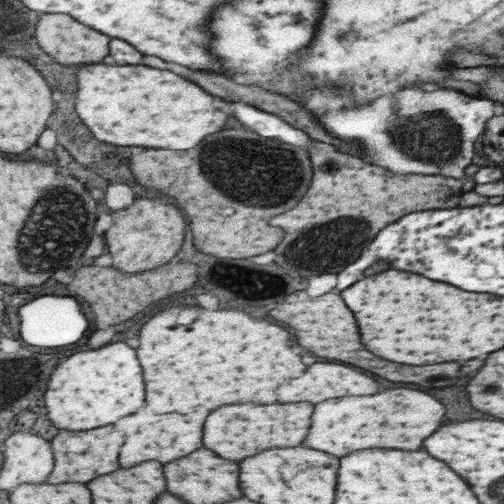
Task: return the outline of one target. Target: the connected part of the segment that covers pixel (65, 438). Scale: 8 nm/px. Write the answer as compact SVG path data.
M104 426L96 430L86 430L86 432L60 429L51 444L54 448L55 468L47 482L50 484L79 482L86 485L96 476L118 470L118 454L120 454L120 446L124 444L124 434L118 432L114 426Z

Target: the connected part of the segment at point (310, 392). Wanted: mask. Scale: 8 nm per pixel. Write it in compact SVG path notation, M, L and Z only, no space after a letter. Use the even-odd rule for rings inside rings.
M316 362L306 368L306 372L290 382L284 382L278 388L278 402L288 404L288 402L310 402L313 405L320 403L328 398L340 398L340 396L370 396L378 392L376 380L370 376L356 372L354 368L346 368L340 364L326 364L326 362Z

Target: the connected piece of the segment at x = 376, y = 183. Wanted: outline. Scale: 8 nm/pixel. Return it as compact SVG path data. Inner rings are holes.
M318 144L310 148L310 160L314 166L314 178L306 192L306 196L300 200L300 204L290 210L290 216L274 216L272 226L280 226L286 232L286 238L280 242L278 248L274 248L276 258L274 262L284 266L286 270L294 272L296 276L322 276L322 274L338 274L348 264L352 264L362 250L374 240L378 230L384 226L396 222L400 216L408 212L420 212L428 208L454 208L462 196L462 180L438 174L414 174L396 176L388 172L386 168L370 166L360 158L354 158L350 154L342 154L336 150L336 146L330 144ZM312 218L312 252L310 252L310 226L304 226L304 220Z

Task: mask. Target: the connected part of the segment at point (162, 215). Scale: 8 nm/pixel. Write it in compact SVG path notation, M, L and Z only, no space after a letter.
M138 198L130 208L114 212L112 218L114 224L106 232L106 252L112 257L113 267L121 272L136 274L168 264L182 246L186 222L176 206L152 198Z

